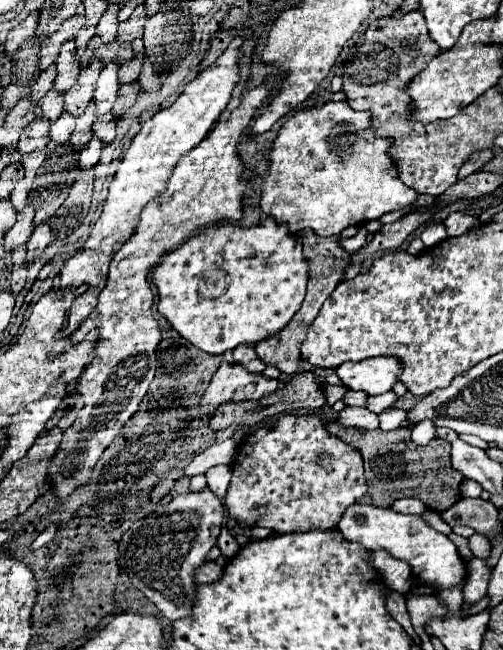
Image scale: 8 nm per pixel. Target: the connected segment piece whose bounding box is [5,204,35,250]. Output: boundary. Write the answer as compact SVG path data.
M25 204L25 208L17 214L17 222L13 228L5 234L5 248L13 250L21 244L27 244L27 240L33 234L33 218L35 218L35 208L31 204Z

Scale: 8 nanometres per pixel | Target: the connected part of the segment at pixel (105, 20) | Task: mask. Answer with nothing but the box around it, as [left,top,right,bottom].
[97,4,121,42]

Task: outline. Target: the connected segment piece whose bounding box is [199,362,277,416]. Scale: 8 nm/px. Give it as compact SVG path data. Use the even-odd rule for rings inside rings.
M221 362L199 406L203 414L213 416L215 410L225 402L235 404L243 400L259 400L275 390L277 390L277 380L269 380L261 374L249 374L247 370L241 370L241 366Z

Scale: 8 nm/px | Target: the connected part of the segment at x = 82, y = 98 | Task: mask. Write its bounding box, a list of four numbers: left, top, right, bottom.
[65,56,103,116]

